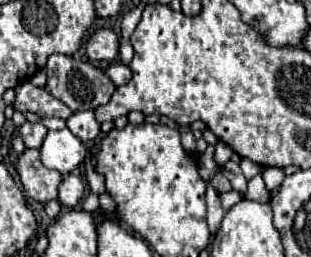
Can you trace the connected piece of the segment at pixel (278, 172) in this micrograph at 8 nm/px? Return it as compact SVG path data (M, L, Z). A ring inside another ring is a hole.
M268 167L268 191L274 191L284 181L284 171L280 167Z

